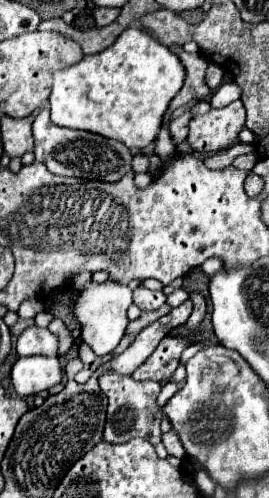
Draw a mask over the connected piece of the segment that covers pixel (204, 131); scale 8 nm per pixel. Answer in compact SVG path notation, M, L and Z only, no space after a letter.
M242 100L232 102L226 108L212 108L206 114L198 114L188 124L188 144L194 152L218 152L234 146L240 130L244 128Z

